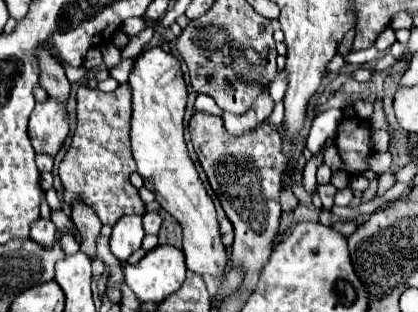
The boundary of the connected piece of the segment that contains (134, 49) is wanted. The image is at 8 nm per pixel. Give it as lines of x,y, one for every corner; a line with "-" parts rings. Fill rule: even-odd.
147,20
147,28
141,32
141,34
137,34
137,36
133,36
131,40
129,40
129,44
127,44
127,48
121,52
121,56
123,58
135,58
135,56
139,56
141,52
143,52
143,46
151,40
151,36
153,36
153,26
155,26
155,22
151,22
151,20

